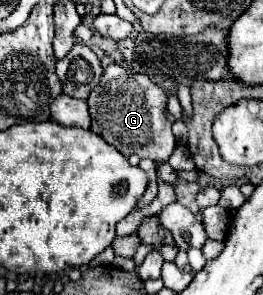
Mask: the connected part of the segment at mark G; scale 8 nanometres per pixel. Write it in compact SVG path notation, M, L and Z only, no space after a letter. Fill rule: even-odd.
M116 63L104 69L100 85L90 93L88 107L92 115L92 131L114 145L122 155L148 157L152 161L168 161L176 149L176 137L172 135L172 123L166 117L168 97L164 89L152 83L142 73L132 73Z

